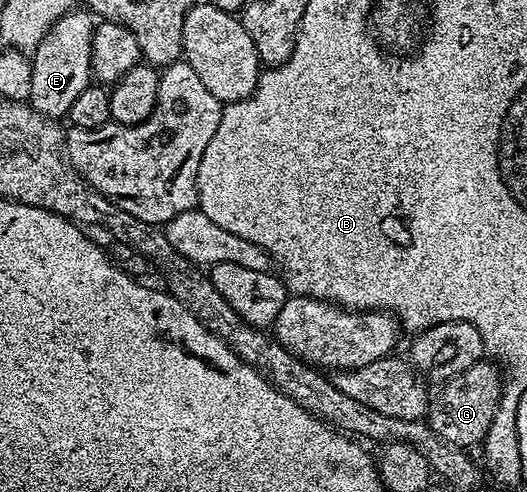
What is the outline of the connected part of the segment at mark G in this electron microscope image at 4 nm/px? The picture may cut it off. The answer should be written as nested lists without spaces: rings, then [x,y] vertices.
[[[482,359],[466,371],[443,382],[440,394],[435,394],[426,418],[427,425],[446,444],[461,450],[471,450],[471,445],[479,446],[494,423],[494,415],[500,406],[500,396],[504,390],[504,377],[499,365]]]

